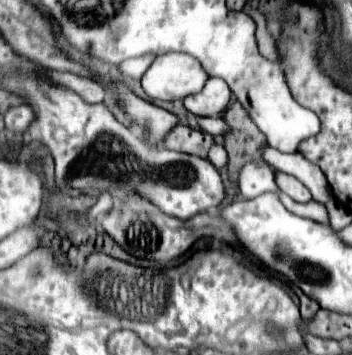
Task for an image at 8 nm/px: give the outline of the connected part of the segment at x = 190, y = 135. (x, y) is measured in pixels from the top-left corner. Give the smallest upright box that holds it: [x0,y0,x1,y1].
[162,126,212,158]

